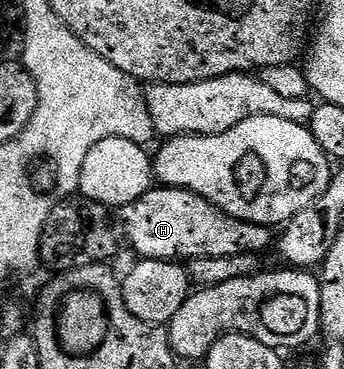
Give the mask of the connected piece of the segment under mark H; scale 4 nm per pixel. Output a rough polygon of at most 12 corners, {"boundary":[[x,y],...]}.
{"boundary":[[184,188],[119,210],[142,260],[258,254],[274,233]]}

